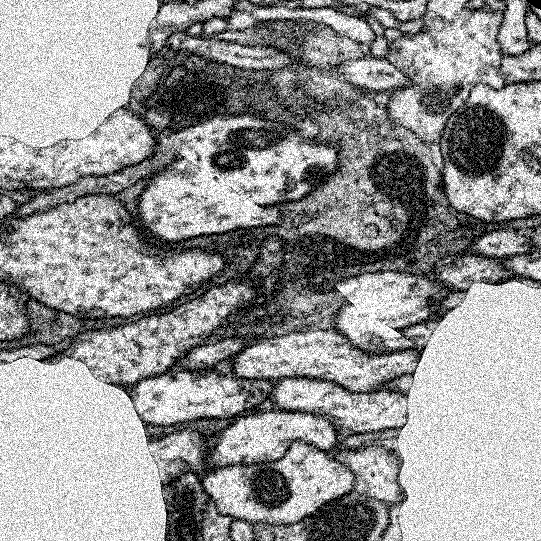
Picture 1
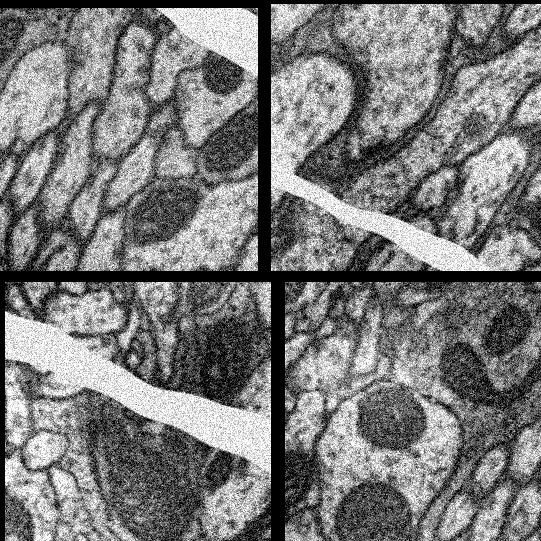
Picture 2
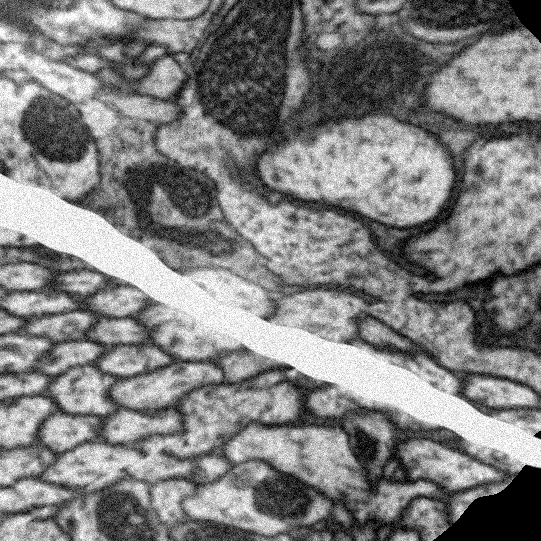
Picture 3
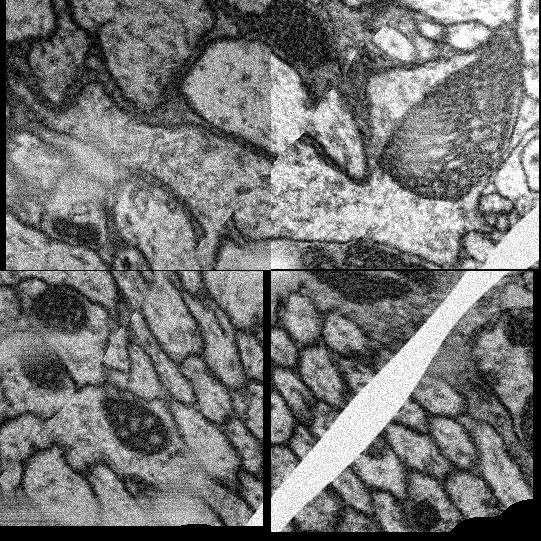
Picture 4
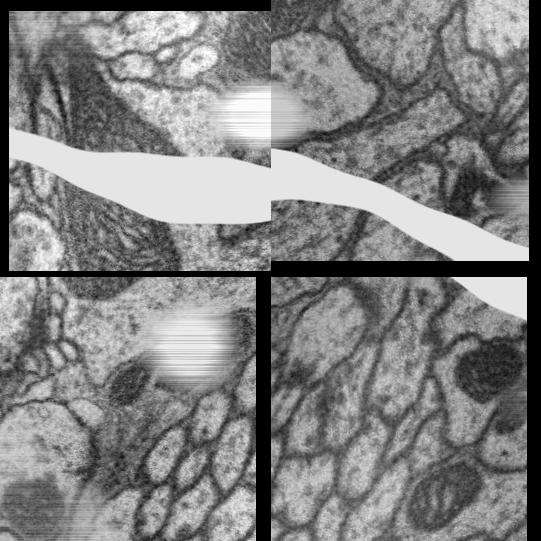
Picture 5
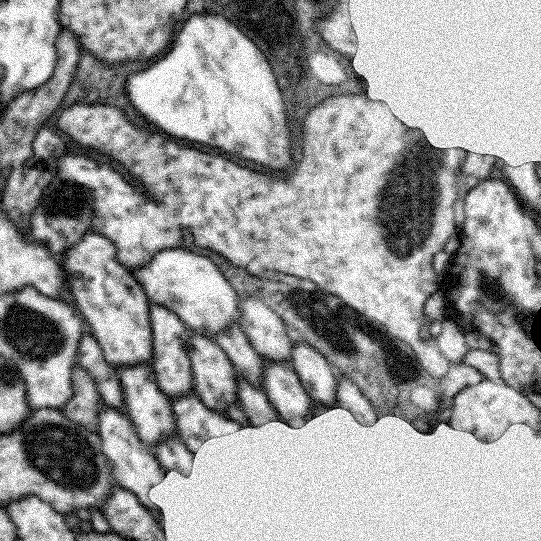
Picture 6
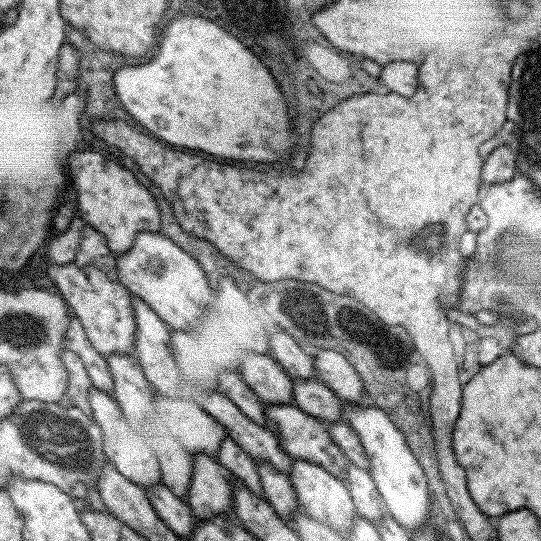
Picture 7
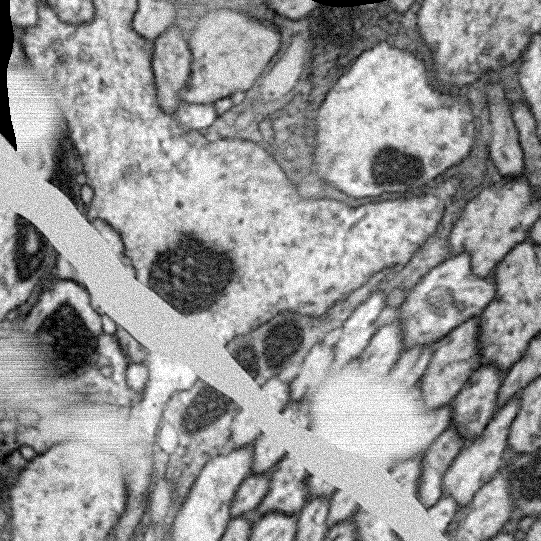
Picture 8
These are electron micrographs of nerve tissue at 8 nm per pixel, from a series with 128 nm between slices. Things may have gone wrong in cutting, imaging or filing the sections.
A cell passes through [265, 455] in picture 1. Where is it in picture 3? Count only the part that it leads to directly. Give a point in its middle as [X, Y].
[323, 457]

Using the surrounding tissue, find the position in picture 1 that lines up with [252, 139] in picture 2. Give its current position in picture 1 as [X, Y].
[315, 540]

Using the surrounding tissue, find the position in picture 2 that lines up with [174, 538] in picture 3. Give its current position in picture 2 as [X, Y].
[219, 165]

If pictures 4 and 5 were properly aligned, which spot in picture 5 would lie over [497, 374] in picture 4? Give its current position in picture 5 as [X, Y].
[95, 459]

